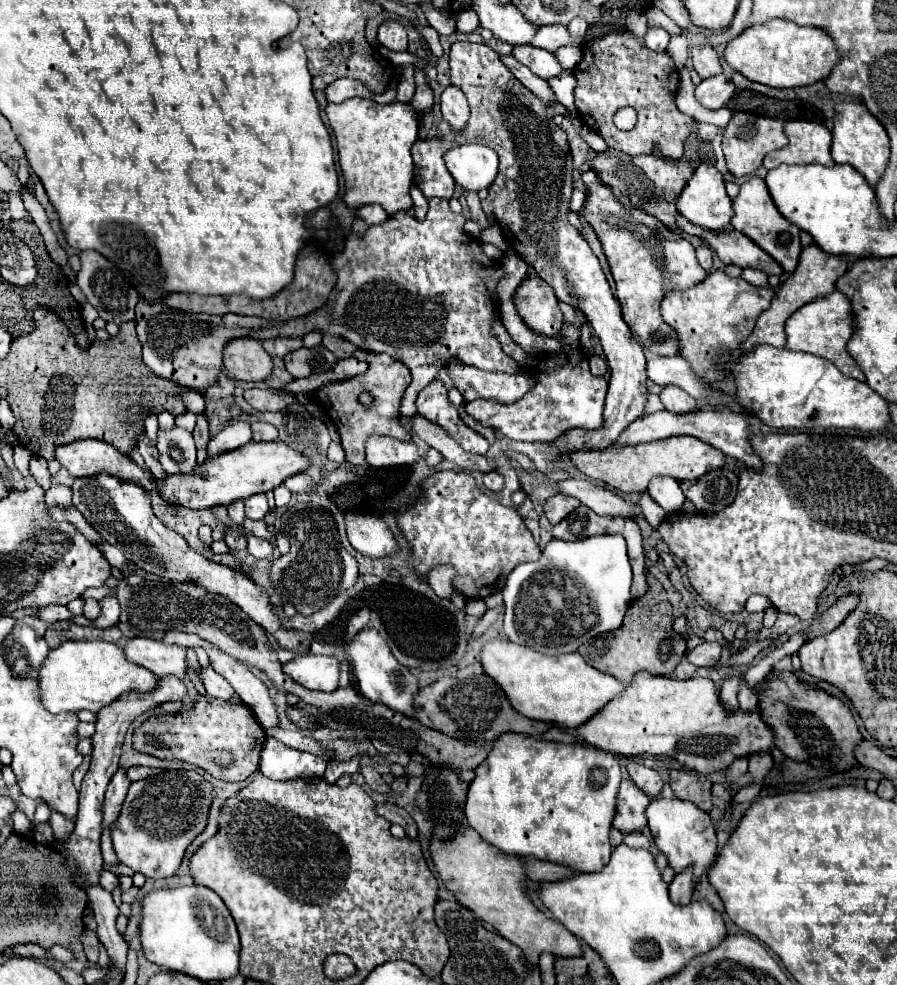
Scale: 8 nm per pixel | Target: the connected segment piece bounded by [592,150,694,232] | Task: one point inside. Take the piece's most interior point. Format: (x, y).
(653, 184)

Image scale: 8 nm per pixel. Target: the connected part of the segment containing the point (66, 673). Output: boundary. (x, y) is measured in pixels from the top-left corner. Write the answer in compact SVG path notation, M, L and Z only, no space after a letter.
M96 640L96 642L64 642L60 648L50 650L48 660L44 660L42 670L40 670L42 704L52 714L80 712L80 710L100 712L104 706L116 702L124 694L132 694L132 692L148 694L148 692L154 692L156 688L158 688L158 678L150 670L126 660L124 650L118 644L102 642L102 640Z

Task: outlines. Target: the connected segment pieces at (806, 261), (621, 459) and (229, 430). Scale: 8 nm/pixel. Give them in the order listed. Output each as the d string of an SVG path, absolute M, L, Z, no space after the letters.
M816 244L808 246L802 250L800 254L800 262L798 262L798 268L784 280L784 284L776 290L776 296L772 300L772 306L768 310L764 310L758 320L756 320L756 326L752 330L752 334L746 338L746 342L740 346L742 354L746 352L752 352L756 346L760 344L770 344L774 348L784 348L786 346L786 332L784 332L784 324L786 320L796 312L800 310L802 306L818 300L818 298L824 298L828 296L830 292L834 292L834 282L836 278L840 278L842 274L846 272L846 262L838 256L832 256L832 254L826 254L824 250L820 250Z
M676 436L668 440L638 444L638 446L624 446L624 448L606 448L606 450L590 450L590 452L574 452L570 460L576 464L580 472L586 476L600 480L608 484L610 488L616 488L620 492L646 492L648 484L656 476L670 476L678 482L684 480L700 480L710 470L718 470L726 464L726 456L692 436Z
M232 422L220 434L216 434L208 444L208 458L216 458L224 452L236 450L252 440L248 422Z

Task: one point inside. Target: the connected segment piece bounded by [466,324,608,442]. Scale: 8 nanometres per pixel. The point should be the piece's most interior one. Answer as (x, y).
(566, 395)

